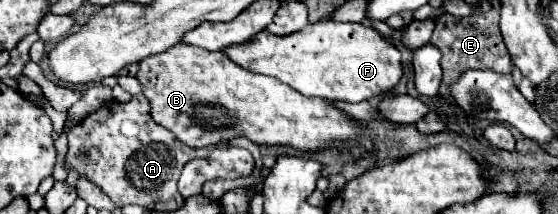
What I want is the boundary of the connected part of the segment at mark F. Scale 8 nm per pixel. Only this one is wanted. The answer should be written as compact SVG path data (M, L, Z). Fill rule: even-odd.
M309 23L287 37L261 31L249 43L229 45L223 53L251 73L275 77L305 97L323 97L329 101L373 101L393 89L403 75L397 47L383 39L371 25L363 23Z

